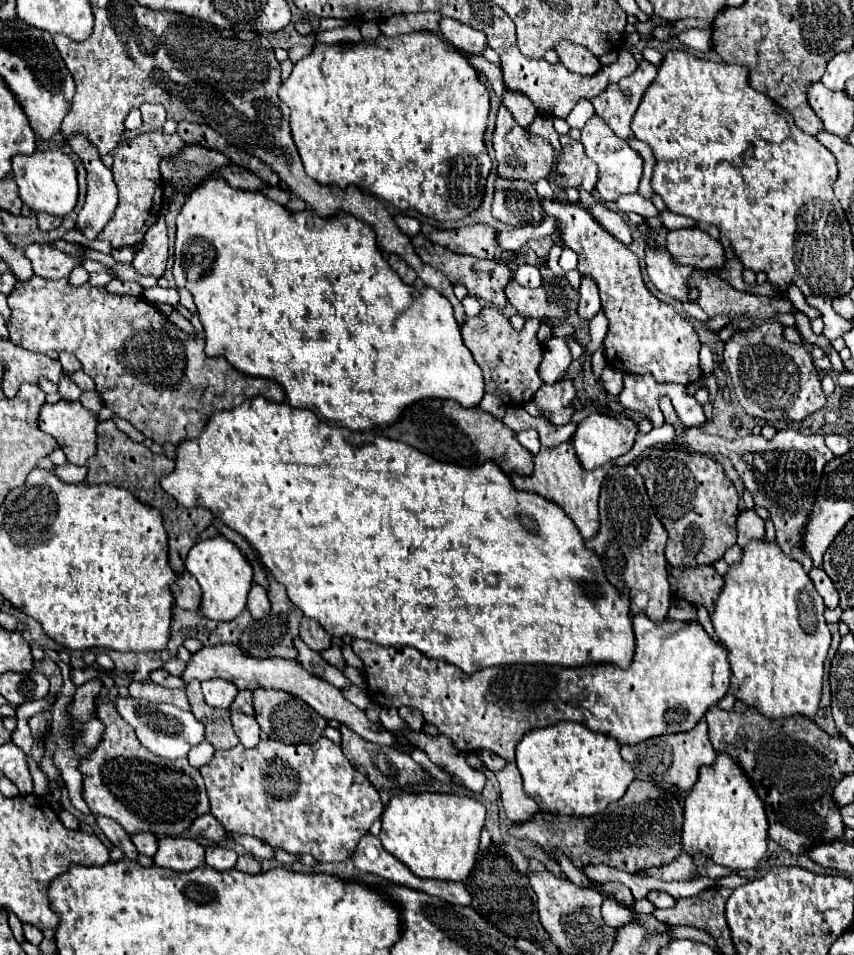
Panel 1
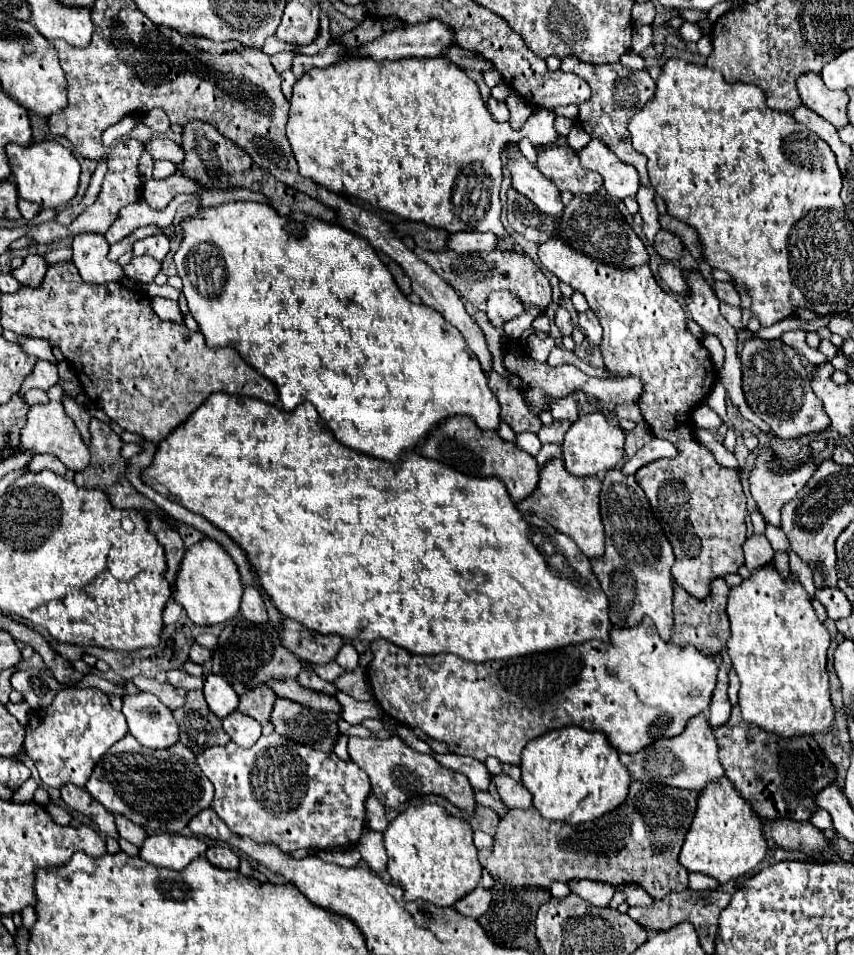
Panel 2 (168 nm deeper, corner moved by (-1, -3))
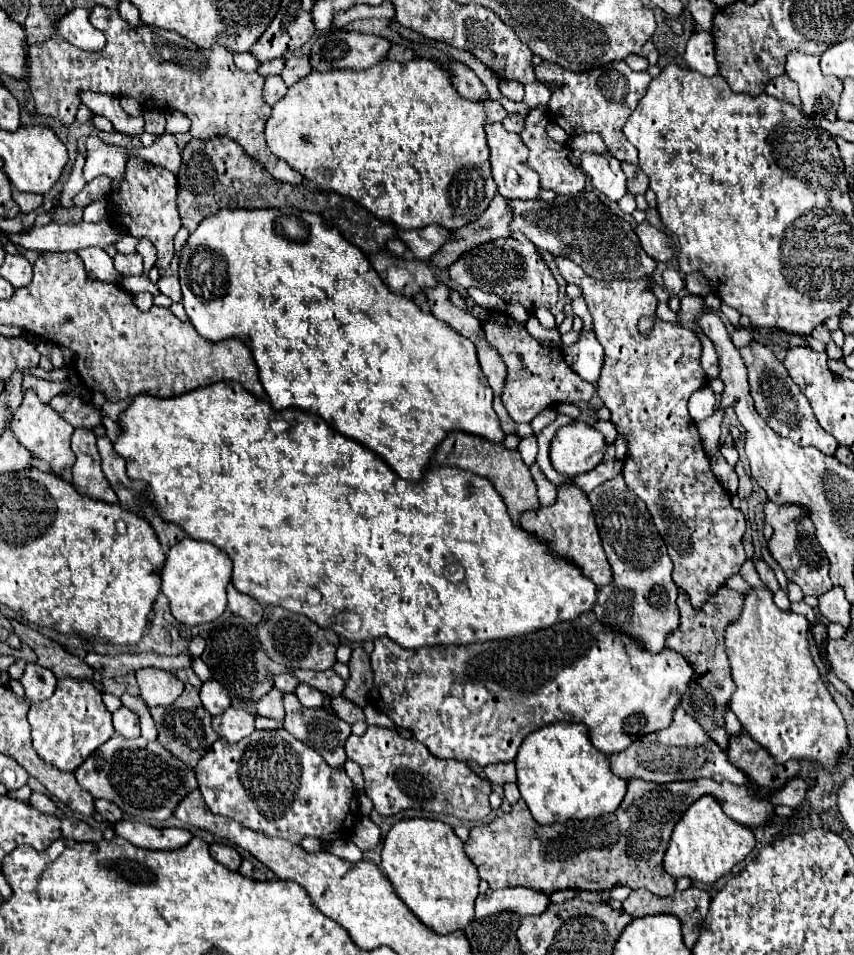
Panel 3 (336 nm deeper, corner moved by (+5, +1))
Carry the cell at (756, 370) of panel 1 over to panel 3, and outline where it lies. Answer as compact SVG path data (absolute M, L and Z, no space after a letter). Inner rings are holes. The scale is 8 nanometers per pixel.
M752 342L744 348L740 348L740 354L748 368L748 378L750 378L750 388L752 388L752 396L756 402L756 410L768 422L768 426L776 434L790 438L792 442L796 442L800 446L816 446L824 454L832 456L838 448L838 442L826 430L822 430L818 426L818 422L810 410L808 398L804 398L800 388L788 378L788 372L784 370L782 362L774 356L774 352L758 342Z

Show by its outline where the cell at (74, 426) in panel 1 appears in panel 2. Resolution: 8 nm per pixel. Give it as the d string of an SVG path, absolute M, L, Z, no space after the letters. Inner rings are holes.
M46 402L46 404L34 404L28 412L28 422L22 430L22 450L32 454L54 454L60 458L68 470L82 470L90 464L90 450L82 440L82 434L78 432L74 420L66 416L62 402Z

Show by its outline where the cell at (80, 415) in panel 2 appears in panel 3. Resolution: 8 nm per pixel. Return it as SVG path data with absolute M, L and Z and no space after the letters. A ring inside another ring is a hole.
M76 428L72 434L72 450L76 462L72 466L72 484L80 494L116 504L118 496L110 488L100 468L100 454L96 450L96 436L88 428Z

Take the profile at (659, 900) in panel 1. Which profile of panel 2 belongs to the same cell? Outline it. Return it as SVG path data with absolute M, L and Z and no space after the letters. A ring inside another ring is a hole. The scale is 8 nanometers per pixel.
M626 884L624 894L628 896L626 902L630 906L652 906L654 904L654 898L646 890L642 890L642 886L638 884Z

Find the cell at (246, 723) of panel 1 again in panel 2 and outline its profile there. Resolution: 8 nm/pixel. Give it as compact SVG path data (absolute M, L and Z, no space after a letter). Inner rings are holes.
M234 710L232 714L228 714L228 716L222 720L222 724L224 724L226 734L228 734L238 746L242 746L242 748L254 746L256 740L262 736L262 726L260 726L254 718L246 716L246 714L238 712L238 710Z

